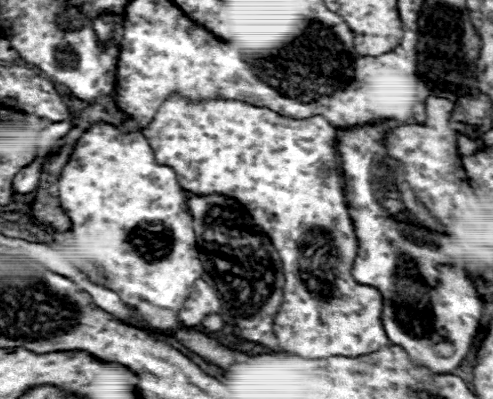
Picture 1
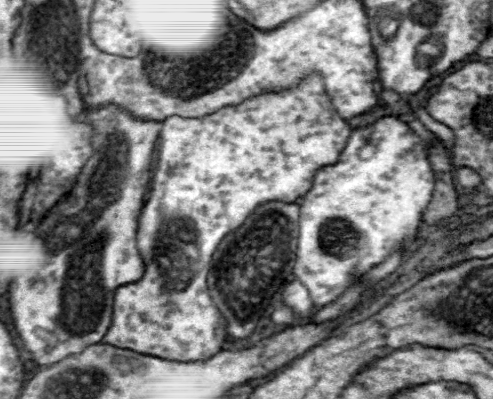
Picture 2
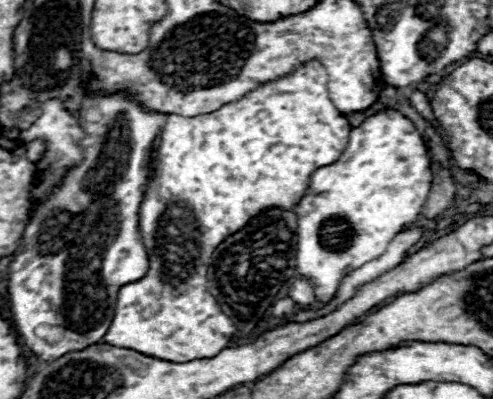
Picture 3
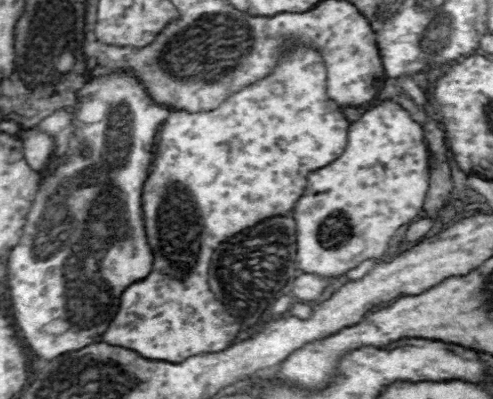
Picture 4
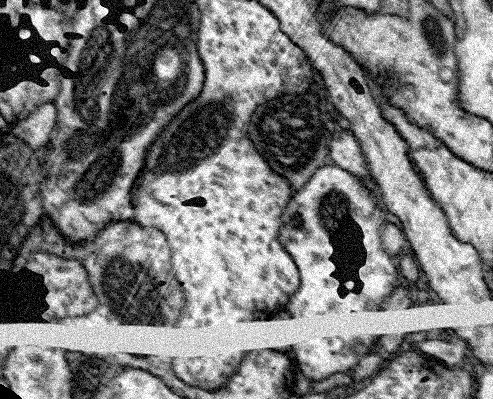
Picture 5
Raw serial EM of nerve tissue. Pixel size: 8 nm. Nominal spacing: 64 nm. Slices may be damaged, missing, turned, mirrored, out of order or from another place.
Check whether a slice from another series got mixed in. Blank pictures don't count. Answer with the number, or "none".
none

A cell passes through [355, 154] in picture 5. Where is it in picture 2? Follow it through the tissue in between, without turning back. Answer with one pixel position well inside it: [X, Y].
[296, 297]

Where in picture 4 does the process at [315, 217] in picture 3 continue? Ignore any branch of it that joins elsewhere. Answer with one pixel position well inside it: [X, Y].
[349, 213]

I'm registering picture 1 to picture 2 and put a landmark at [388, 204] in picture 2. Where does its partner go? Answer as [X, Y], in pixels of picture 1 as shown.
[104, 204]

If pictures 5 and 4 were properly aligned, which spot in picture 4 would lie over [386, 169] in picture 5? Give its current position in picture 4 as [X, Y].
[355, 290]

